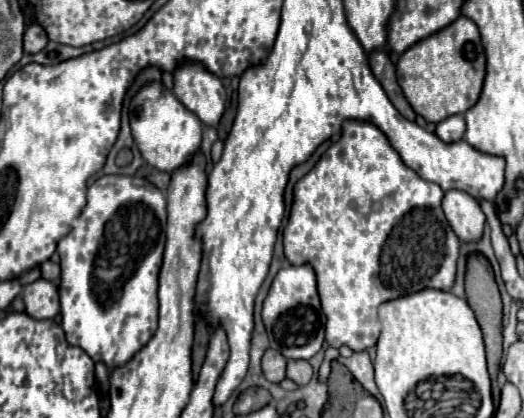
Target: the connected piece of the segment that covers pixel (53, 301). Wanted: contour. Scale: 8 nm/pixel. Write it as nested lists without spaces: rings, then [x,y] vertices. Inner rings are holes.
[[[37,279],[23,287],[25,313],[35,319],[53,319],[59,313],[59,287],[53,281]]]

